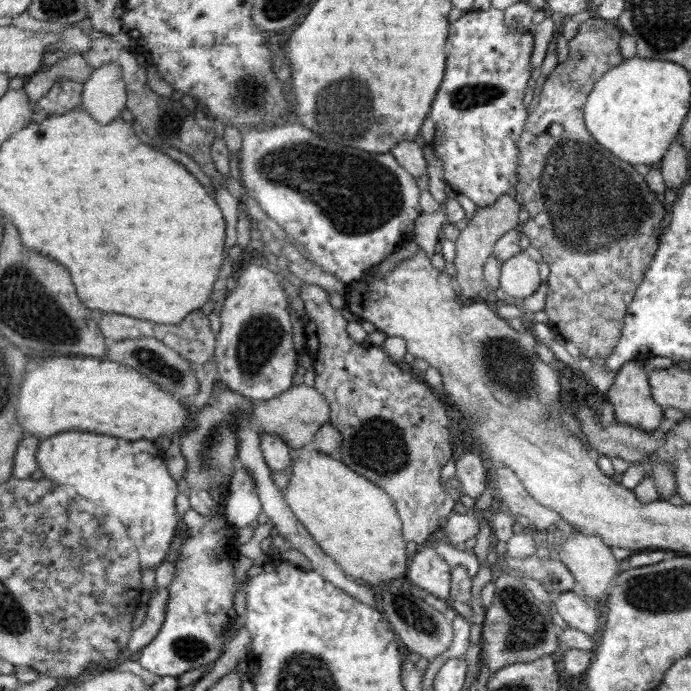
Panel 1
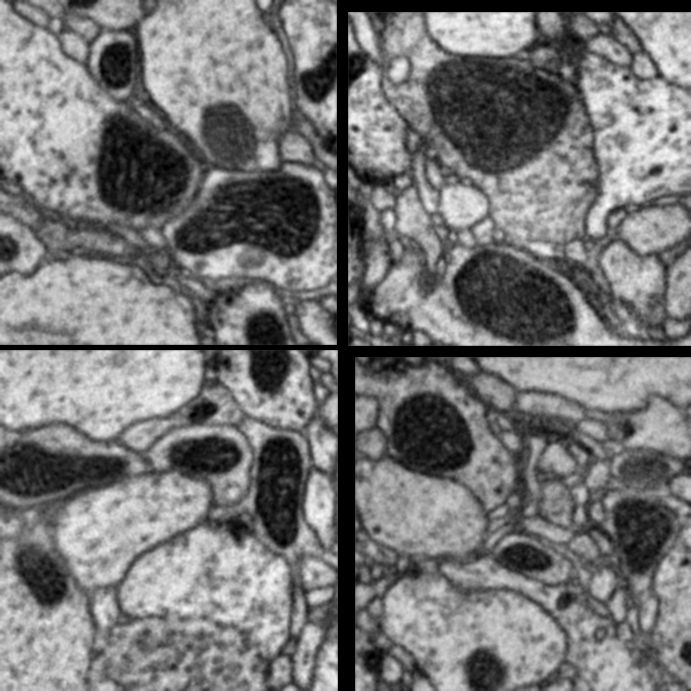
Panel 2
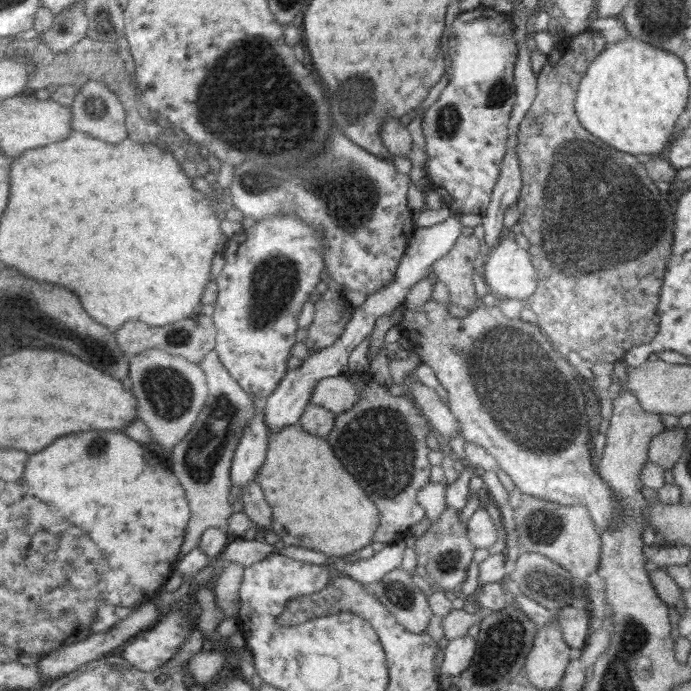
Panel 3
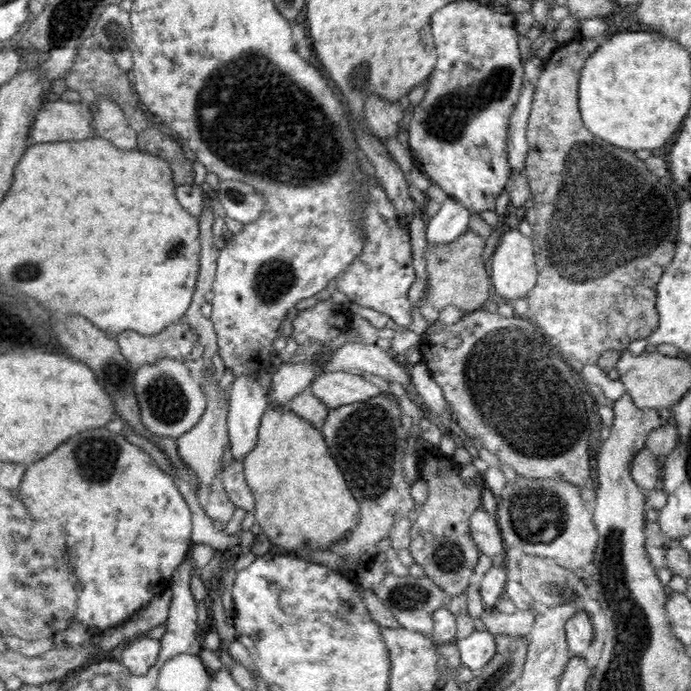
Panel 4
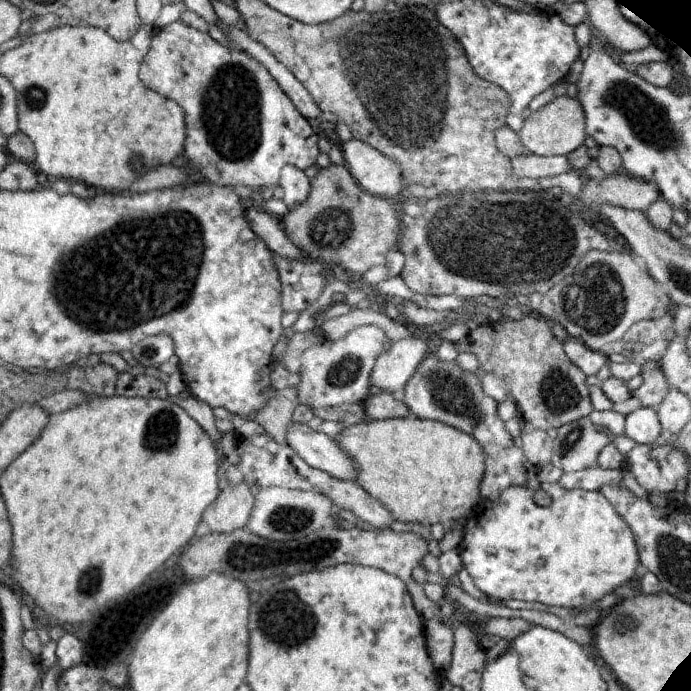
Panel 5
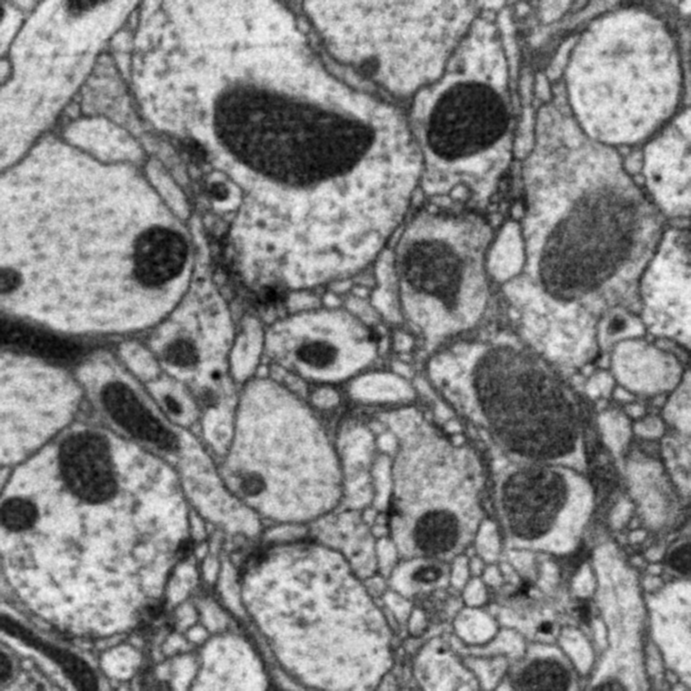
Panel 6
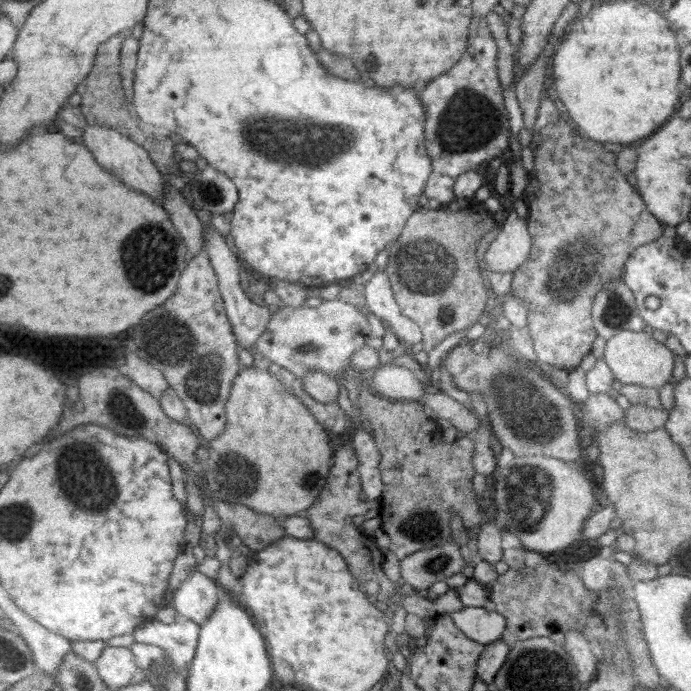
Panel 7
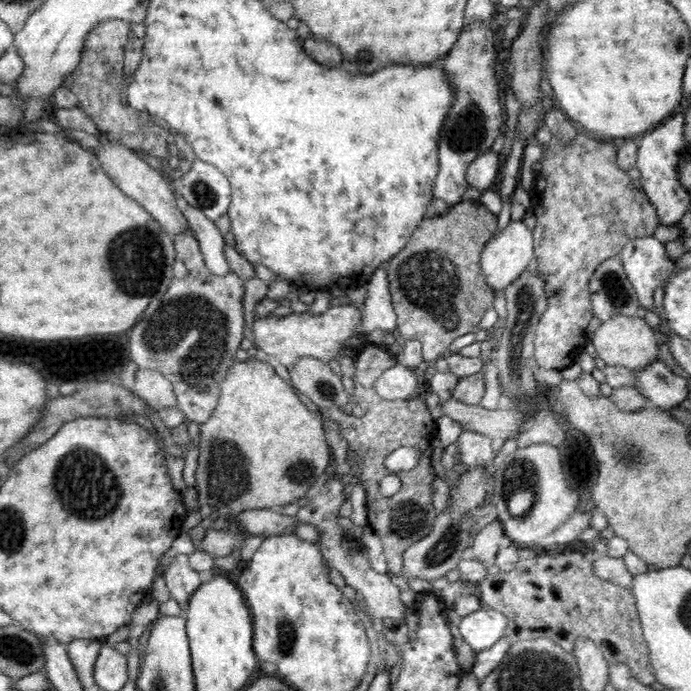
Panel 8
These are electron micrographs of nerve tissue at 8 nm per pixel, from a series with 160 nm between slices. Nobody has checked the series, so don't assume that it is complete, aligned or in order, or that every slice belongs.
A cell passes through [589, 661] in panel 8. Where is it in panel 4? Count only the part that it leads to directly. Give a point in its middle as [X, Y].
[580, 634]

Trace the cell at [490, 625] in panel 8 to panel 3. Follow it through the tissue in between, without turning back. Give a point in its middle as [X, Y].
[458, 656]

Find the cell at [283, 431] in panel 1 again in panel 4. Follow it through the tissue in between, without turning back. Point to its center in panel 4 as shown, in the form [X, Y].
[338, 389]

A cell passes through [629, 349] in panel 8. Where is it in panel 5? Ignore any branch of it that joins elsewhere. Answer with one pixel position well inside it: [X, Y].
[558, 129]

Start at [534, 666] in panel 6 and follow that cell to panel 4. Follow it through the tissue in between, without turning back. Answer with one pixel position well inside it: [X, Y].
[572, 689]

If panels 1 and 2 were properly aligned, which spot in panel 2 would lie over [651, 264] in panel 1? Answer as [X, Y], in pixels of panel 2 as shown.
[580, 137]

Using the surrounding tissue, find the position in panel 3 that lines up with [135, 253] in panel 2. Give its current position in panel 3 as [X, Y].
[203, 163]

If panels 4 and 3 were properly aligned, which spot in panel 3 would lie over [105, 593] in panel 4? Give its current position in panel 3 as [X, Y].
[103, 589]

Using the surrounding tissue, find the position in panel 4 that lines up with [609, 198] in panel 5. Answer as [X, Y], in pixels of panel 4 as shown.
[623, 455]

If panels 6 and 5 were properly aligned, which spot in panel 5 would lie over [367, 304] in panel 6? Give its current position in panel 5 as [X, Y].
[322, 306]

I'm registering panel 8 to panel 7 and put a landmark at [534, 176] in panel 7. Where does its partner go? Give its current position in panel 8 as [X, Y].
[539, 174]

